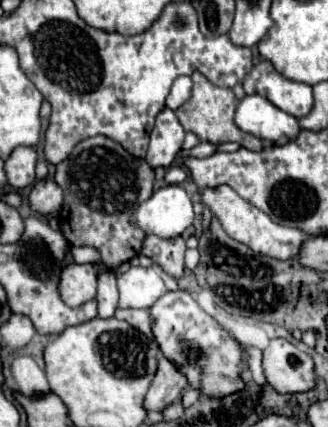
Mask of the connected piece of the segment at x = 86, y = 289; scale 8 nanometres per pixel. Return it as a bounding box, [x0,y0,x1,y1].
[58,263,96,307]

